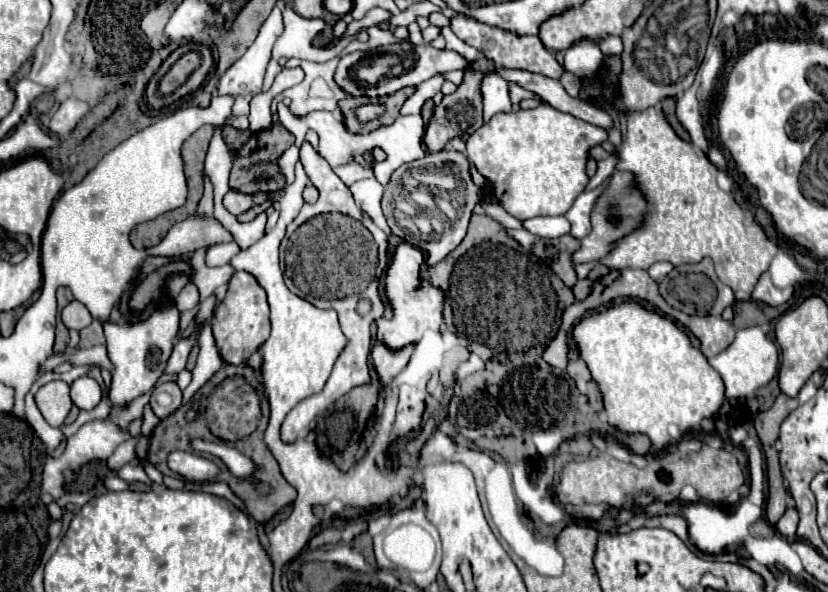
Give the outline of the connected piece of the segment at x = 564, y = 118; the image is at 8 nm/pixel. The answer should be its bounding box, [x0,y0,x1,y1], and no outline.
[465,104,607,220]

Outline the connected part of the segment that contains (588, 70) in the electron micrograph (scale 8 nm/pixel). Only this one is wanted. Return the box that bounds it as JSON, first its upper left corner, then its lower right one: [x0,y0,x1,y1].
[563,38,603,78]

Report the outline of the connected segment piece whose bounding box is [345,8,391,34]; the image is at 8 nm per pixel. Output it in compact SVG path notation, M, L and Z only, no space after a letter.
M373 8L373 10L369 10L369 12L365 14L363 20L355 20L355 22L351 22L345 34L353 34L353 32L357 32L359 28L385 24L385 22L389 22L389 18L391 18L391 12L387 12L387 10L383 10L383 8Z

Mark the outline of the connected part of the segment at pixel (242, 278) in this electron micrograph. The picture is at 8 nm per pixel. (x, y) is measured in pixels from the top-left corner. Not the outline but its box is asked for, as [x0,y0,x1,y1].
[211,272,271,366]

